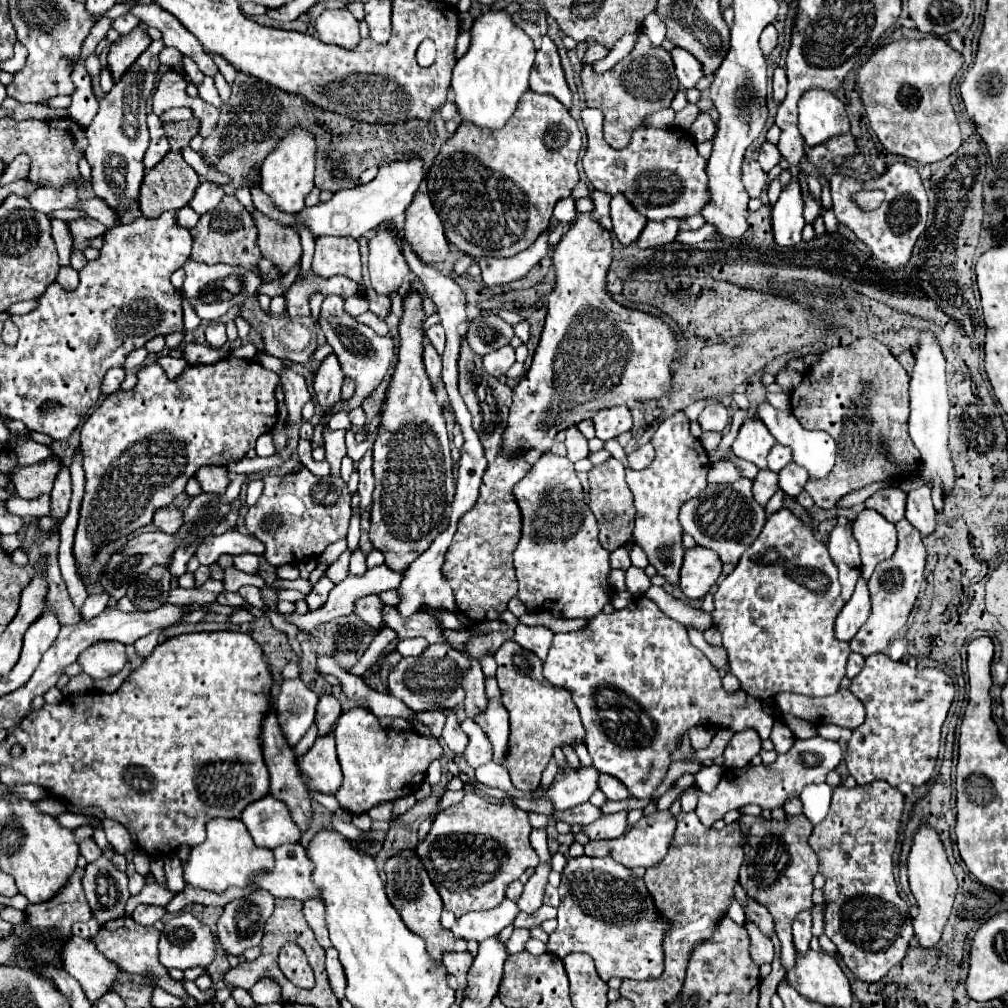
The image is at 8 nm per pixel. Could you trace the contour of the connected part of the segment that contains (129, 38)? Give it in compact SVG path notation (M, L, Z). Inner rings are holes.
M134 29L134 33L122 35L116 43L110 45L108 51L108 69L114 77L114 81L118 81L128 67L140 57L142 51L146 51L146 47L152 43L150 35L142 29Z

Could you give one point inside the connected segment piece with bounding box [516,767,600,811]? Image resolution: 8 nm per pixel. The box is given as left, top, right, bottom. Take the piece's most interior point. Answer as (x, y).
(571, 788)

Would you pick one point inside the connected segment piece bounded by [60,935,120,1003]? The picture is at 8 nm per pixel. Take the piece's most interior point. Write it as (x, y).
(80, 958)

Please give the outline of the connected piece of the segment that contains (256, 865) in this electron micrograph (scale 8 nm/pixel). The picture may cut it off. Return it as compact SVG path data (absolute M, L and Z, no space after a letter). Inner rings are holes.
M212 819L206 823L206 841L192 847L184 863L184 881L214 893L222 893L226 887L246 887L248 879L260 871L272 869L274 855L270 849L260 849L252 843L246 825L240 819Z

